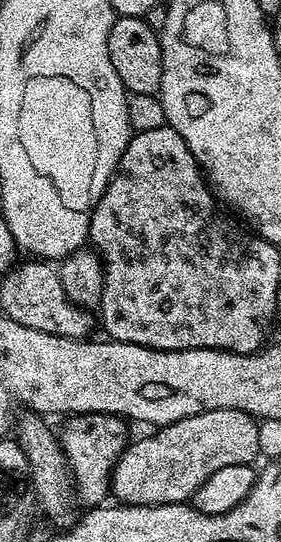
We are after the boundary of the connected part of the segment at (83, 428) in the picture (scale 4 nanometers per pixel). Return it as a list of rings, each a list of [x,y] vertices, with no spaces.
[[[82,413],[67,418],[64,430],[58,433],[64,460],[71,476],[76,476],[76,485],[80,488],[80,497],[88,507],[101,504],[104,496],[110,493],[110,478],[116,462],[124,454],[129,444],[128,429],[125,418],[115,413]]]

